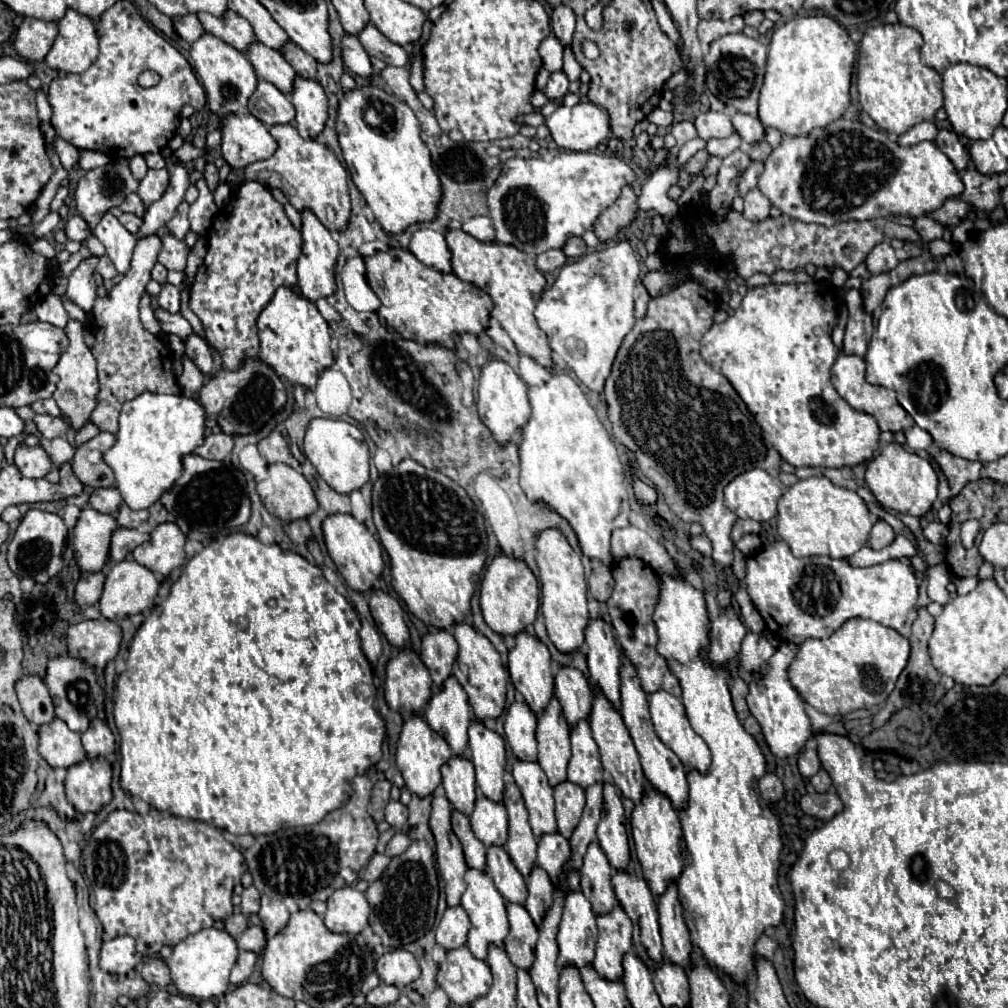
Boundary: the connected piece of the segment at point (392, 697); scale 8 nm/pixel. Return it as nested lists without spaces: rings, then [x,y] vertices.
[[[402,648],[398,656],[388,662],[384,694],[390,710],[402,714],[420,712],[428,702],[432,696],[430,672],[414,650]]]

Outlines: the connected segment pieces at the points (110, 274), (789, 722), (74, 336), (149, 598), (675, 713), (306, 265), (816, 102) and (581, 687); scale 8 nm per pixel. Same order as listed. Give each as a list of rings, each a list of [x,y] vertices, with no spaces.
[[[102,256],[100,260],[98,260],[98,268],[96,268],[96,272],[104,278],[104,282],[108,282],[108,280],[112,280],[118,272],[116,272],[116,268],[112,266],[112,262],[110,262],[110,258],[108,256]]]
[[[782,642],[782,646],[770,658],[768,674],[752,676],[752,682],[750,682],[748,708],[750,708],[752,716],[758,720],[758,724],[762,726],[762,734],[764,734],[772,754],[778,758],[796,756],[804,748],[806,740],[812,736],[812,726],[810,726],[810,718],[804,712],[804,702],[788,680],[788,666],[794,660],[796,652],[798,652],[796,644]]]
[[[70,320],[64,330],[66,330],[66,334],[70,338],[70,344],[68,344],[68,350],[60,356],[60,360],[58,360],[56,368],[54,368],[54,372],[60,376],[60,380],[56,384],[56,390],[54,390],[52,398],[56,400],[58,408],[62,410],[64,422],[68,422],[74,432],[78,432],[80,428],[86,426],[86,422],[90,420],[92,410],[96,408],[96,396],[100,392],[100,384],[98,384],[96,360],[94,360],[90,348],[86,346],[86,342],[84,342],[82,324],[76,322],[76,320]]]
[[[122,560],[122,562],[114,564],[106,576],[104,592],[98,602],[100,612],[104,618],[110,618],[110,620],[122,620],[126,616],[146,612],[154,604],[154,598],[158,594],[158,586],[160,584],[156,580],[154,572],[150,572],[146,566],[138,564],[136,560]]]
[[[658,690],[658,692],[652,692],[648,696],[648,702],[650,702],[652,724],[654,724],[654,730],[656,730],[658,738],[682,760],[682,764],[686,768],[696,768],[698,772],[706,774],[706,770],[710,766],[710,750],[706,746],[706,742],[692,730],[682,700],[672,696],[672,694],[668,694],[668,692],[664,692],[664,690]]]
[[[302,210],[302,254],[298,258],[298,288],[304,298],[316,302],[318,298],[326,298],[334,294],[334,264],[338,258],[338,244],[332,238],[330,230],[314,216],[312,210]]]
[[[796,16],[774,28],[770,46],[768,46],[768,62],[766,76],[760,90],[758,116],[764,126],[772,126],[782,134],[802,136],[812,128],[822,128],[836,118],[840,118],[850,106],[850,80],[852,68],[856,60],[856,44],[848,38],[844,26],[840,26],[830,16]]]
[[[562,666],[554,678],[554,696],[560,700],[562,712],[570,726],[590,714],[592,690],[580,670]]]

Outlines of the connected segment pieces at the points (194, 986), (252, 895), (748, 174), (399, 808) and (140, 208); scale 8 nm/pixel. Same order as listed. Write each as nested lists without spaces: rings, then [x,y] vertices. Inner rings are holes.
[[[206,928],[196,934],[190,934],[188,938],[174,946],[172,956],[168,958],[170,978],[182,996],[196,1000],[222,998],[228,990],[228,976],[236,958],[238,958],[236,940],[224,930]]]
[[[254,886],[244,888],[244,892],[242,892],[242,902],[240,902],[242,914],[246,914],[246,916],[248,916],[248,914],[256,914],[258,908],[260,908],[260,894],[258,894],[258,890],[256,890]]]
[[[752,160],[752,162],[750,162],[750,166],[742,172],[740,182],[738,182],[738,192],[740,192],[742,196],[744,196],[748,190],[758,188],[757,185],[762,168],[764,168],[764,164],[762,164],[760,160]]]
[[[390,802],[384,812],[386,812],[386,822],[396,830],[400,830],[408,820],[408,808],[402,802]]]
[[[130,194],[130,196],[126,196],[126,200],[120,204],[120,210],[122,210],[122,212],[132,212],[132,214],[136,214],[136,216],[144,216],[146,206],[142,204],[142,200],[140,200],[138,194]]]

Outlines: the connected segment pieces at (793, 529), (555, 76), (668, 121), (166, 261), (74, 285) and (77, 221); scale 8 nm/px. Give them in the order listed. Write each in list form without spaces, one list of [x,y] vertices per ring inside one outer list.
[[[826,476],[798,480],[778,500],[778,534],[794,556],[850,558],[866,544],[870,528],[866,502],[856,492],[832,484]]]
[[[564,70],[552,72],[548,78],[546,88],[542,90],[548,98],[564,98],[564,94],[568,94],[568,78],[564,74]]]
[[[654,108],[648,116],[648,120],[656,126],[662,126],[662,128],[668,128],[672,126],[672,112],[664,112],[662,108]]]
[[[164,232],[160,240],[162,240],[162,248],[158,254],[158,262],[164,264],[168,270],[184,270],[188,256],[186,244],[182,240],[176,240],[170,232]]]
[[[80,262],[80,266],[70,274],[66,298],[80,306],[84,312],[90,312],[96,298],[96,282],[94,282],[94,264],[92,262]]]
[[[72,216],[72,218],[68,218],[64,232],[66,232],[68,240],[78,240],[78,242],[84,242],[84,240],[92,234],[92,230],[88,228],[88,224],[86,224],[80,216]]]

